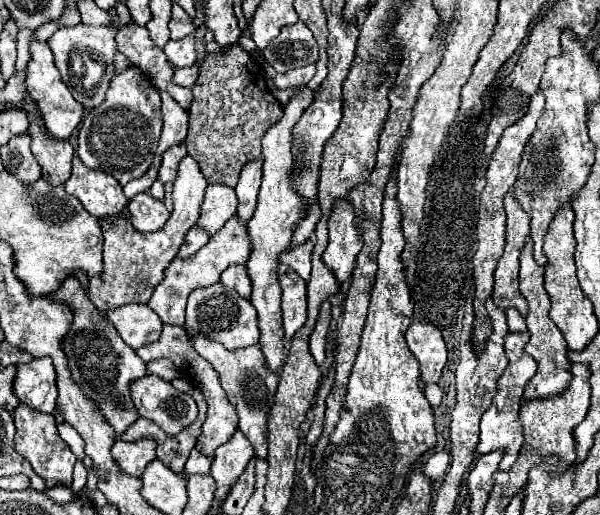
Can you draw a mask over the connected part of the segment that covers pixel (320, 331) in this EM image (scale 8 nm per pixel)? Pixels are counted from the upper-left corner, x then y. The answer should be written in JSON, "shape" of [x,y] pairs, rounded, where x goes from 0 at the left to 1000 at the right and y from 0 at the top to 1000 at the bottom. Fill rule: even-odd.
{"shape":[[[547,586],[537,590],[527,637],[517,649],[517,687],[523,691],[530,711],[537,711],[537,703],[543,699],[543,664],[547,664],[547,645],[550,645],[550,617],[553,617],[550,598],[553,594]]]}

